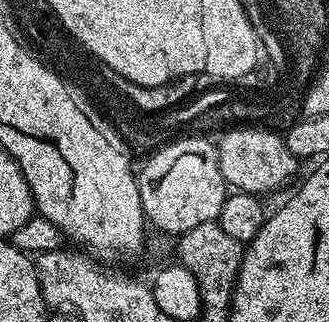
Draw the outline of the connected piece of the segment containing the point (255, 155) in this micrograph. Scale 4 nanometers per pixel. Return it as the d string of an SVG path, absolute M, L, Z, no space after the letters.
M234 126L223 131L219 136L222 137L217 137L216 143L218 145L220 174L224 174L226 183L231 189L255 194L274 192L277 188L284 187L298 172L298 167L300 167L298 157L292 154L292 150L288 150L285 139L277 131L265 126Z

